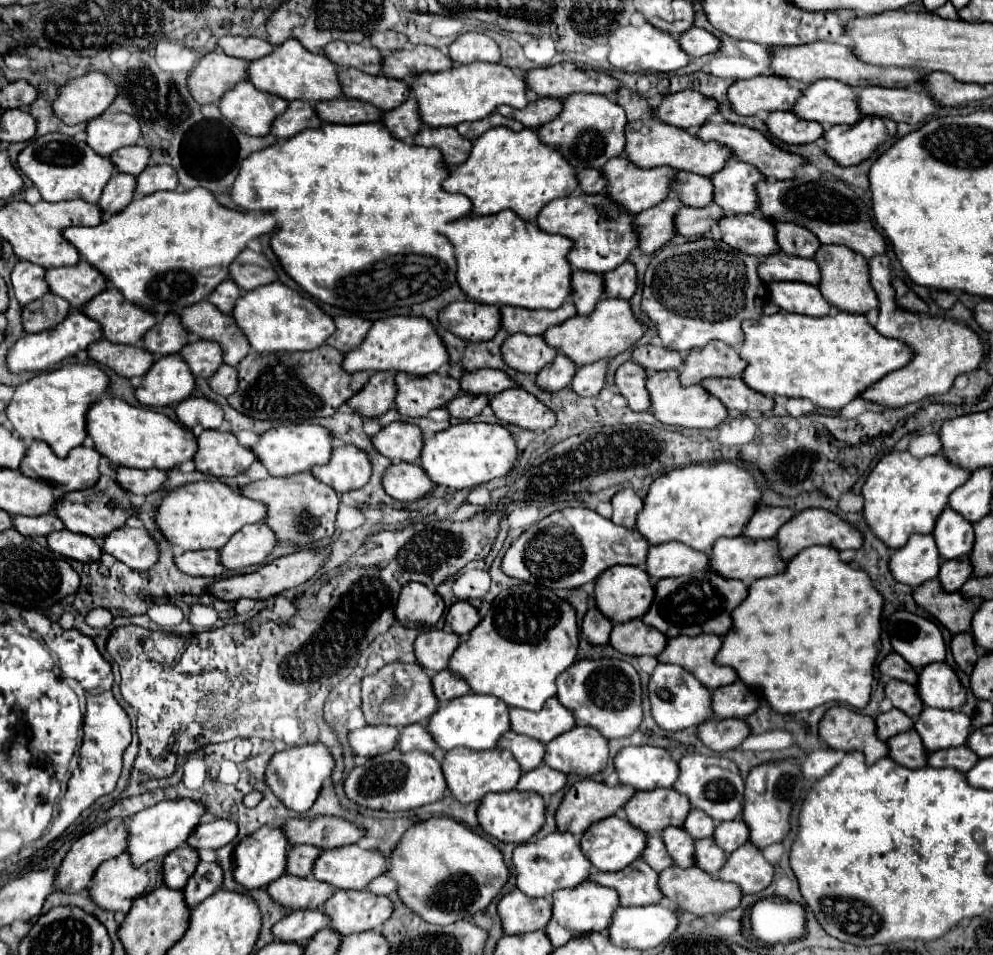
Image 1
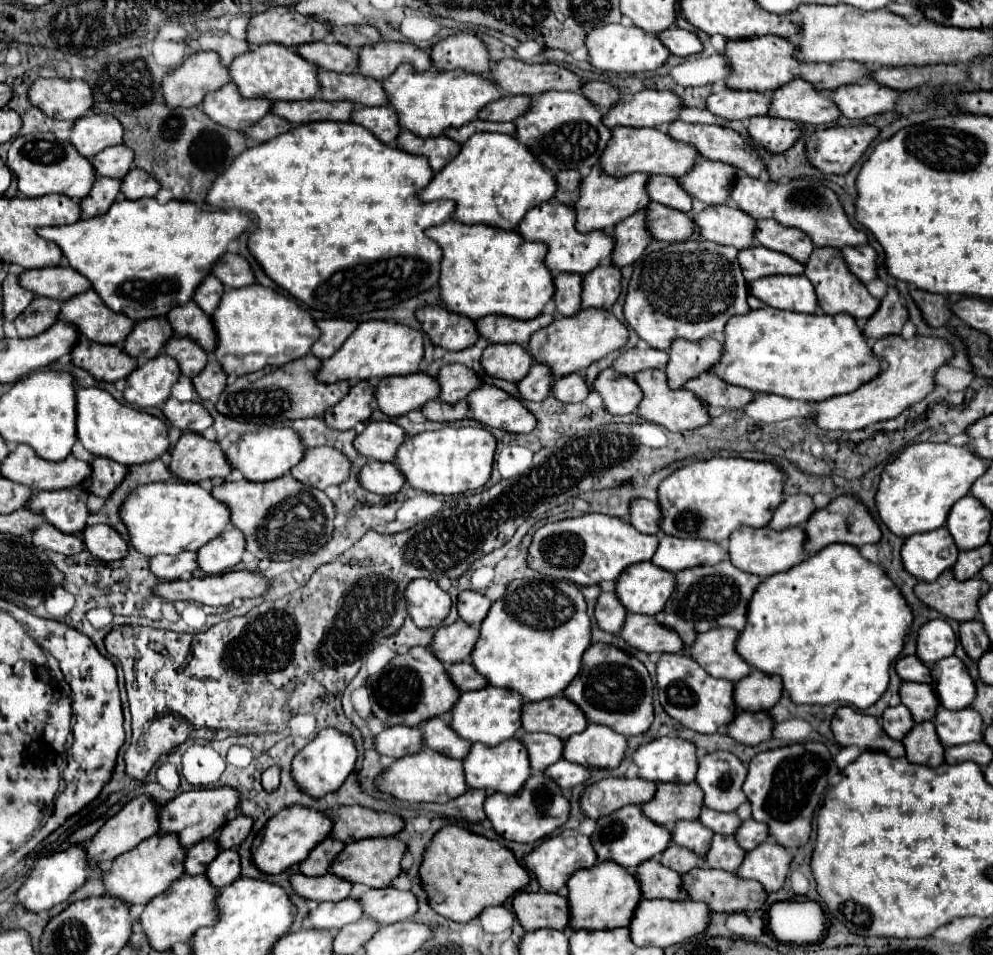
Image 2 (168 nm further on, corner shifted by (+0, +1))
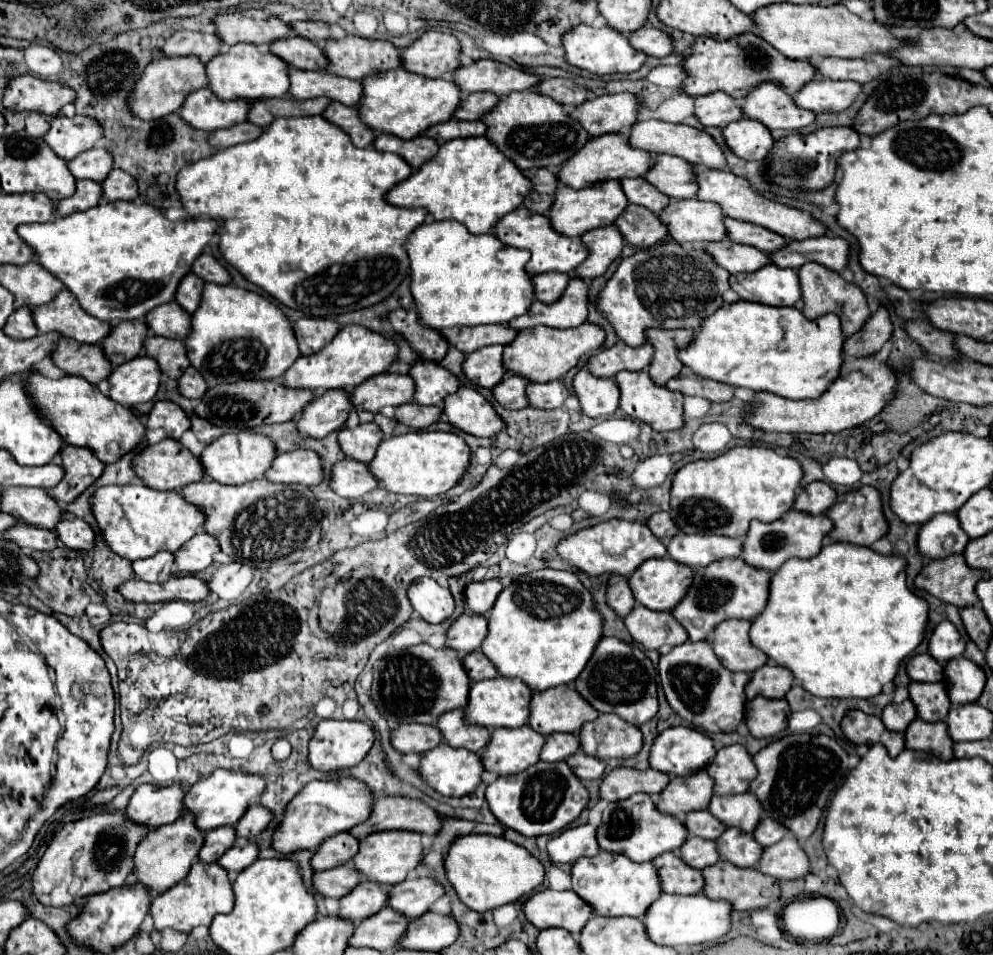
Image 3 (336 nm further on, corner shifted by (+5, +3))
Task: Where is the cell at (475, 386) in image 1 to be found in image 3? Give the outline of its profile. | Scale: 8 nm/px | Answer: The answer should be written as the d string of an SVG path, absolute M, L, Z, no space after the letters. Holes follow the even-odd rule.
M432 361L412 363L408 375L414 379L414 401L418 405L442 405L444 397L458 389L458 377Z

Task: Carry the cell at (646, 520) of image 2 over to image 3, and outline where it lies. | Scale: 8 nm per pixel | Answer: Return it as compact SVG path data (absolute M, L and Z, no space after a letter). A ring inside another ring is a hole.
M664 511L652 515L650 521L648 521L648 527L650 527L650 531L652 531L654 535L658 535L658 537L664 539L664 541L680 533L680 531L678 531L678 525L674 523L674 519L670 519L670 513L664 513Z

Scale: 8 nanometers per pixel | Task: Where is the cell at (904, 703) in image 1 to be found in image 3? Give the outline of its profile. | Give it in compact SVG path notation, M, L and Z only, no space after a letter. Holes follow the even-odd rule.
M910 683L910 699L918 709L918 717L926 721L944 721L950 709L946 683Z

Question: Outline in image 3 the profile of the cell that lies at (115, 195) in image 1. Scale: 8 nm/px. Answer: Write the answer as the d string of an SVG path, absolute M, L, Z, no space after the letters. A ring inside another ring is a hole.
M76 181L76 191L72 197L66 197L56 203L56 213L60 217L66 217L76 211L86 211L94 205L98 205L102 199L102 189L94 181Z

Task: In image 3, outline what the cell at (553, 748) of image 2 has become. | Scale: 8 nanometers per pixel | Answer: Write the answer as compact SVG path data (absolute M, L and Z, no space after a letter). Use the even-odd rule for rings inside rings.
M552 733L540 753L542 761L566 761L580 749L580 739L574 733Z

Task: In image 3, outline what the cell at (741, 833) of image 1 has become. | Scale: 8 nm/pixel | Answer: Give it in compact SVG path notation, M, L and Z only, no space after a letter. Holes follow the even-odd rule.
M770 817L762 819L762 823L760 823L758 829L754 831L758 843L762 843L764 847L778 843L778 841L784 839L788 833L790 833L790 831L786 831L786 827L782 827L782 823L778 823L776 819L770 819Z

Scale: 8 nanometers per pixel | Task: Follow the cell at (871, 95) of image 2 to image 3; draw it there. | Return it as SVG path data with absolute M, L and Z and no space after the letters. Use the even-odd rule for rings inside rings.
M814 77L794 95L794 105L812 113L834 113L852 105L858 93L860 85L854 81L832 81Z

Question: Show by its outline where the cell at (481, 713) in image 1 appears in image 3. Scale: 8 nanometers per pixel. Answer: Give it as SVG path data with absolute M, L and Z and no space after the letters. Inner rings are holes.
M494 677L484 679L472 685L470 699L466 705L466 721L472 725L482 725L488 729L496 727L522 727L528 723L530 717L530 697L532 691L522 683L522 679L510 679L510 677Z

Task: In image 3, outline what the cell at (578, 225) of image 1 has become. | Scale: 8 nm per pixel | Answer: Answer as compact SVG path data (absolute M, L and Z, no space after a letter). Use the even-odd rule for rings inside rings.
M520 207L516 211L506 213L492 229L492 233L506 243L508 247L518 247L518 249L528 249L532 253L528 265L526 265L526 273L530 277L538 275L538 273L548 273L548 271L558 271L558 273L572 273L586 257L588 251L582 245L580 239L576 237L564 237L560 233L556 233L548 221L548 217L544 215L536 215L526 211L526 207Z

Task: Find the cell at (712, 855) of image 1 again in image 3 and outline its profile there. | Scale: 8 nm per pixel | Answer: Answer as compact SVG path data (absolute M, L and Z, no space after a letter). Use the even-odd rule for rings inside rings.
M728 827L718 839L718 853L724 861L730 861L738 867L756 867L758 859L762 857L762 845L754 839L754 833Z

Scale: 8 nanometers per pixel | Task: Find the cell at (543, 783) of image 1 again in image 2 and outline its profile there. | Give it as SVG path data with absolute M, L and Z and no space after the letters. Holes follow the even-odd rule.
M559 759L555 765L545 769L545 777L551 777L551 781L555 781L561 789L573 789L575 785L585 783L589 773L591 771L587 767L569 763L565 759Z

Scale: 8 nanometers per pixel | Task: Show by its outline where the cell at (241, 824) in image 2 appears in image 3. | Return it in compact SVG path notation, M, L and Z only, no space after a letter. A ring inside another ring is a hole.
M252 805L246 815L236 823L236 833L238 837L246 837L246 839L254 839L258 833L262 833L262 829L266 829L272 823L274 815L270 809L262 807L262 805Z

